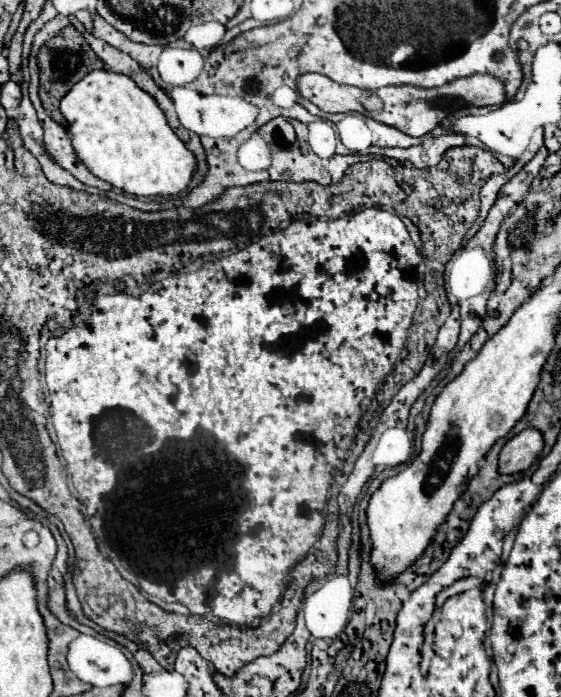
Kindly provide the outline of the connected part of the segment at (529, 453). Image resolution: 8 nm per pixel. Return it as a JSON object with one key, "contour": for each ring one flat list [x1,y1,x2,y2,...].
{"contour":[[526,428,514,438,506,442,506,446,500,452,500,472,502,474,516,474,536,460,536,456,544,448,544,438,540,436,540,430]]}

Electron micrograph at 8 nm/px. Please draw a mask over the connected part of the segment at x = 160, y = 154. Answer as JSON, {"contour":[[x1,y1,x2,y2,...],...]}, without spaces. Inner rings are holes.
{"contour":[[94,70,62,98,60,110,68,120,68,134,78,160,84,162,94,176,134,196,178,196,188,190,188,184,196,174,196,156,168,126,156,100,140,90,132,78,110,70]]}

